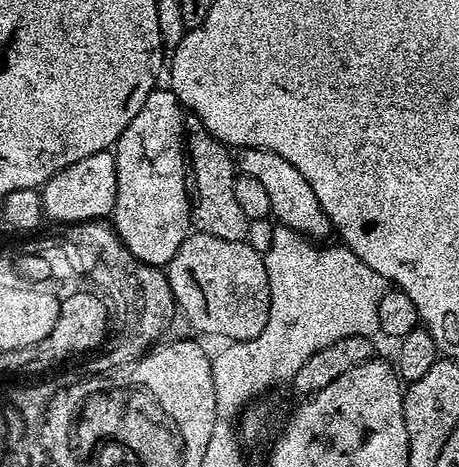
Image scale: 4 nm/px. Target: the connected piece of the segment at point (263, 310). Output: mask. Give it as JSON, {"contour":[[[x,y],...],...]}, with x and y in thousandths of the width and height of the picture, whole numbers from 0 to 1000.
{"contour":[[[420,497],[366,561],[362,582],[390,668],[407,681],[425,711],[440,711],[492,730],[542,730],[560,724],[586,681],[586,593],[573,544],[542,518],[475,512],[473,505]]]}

